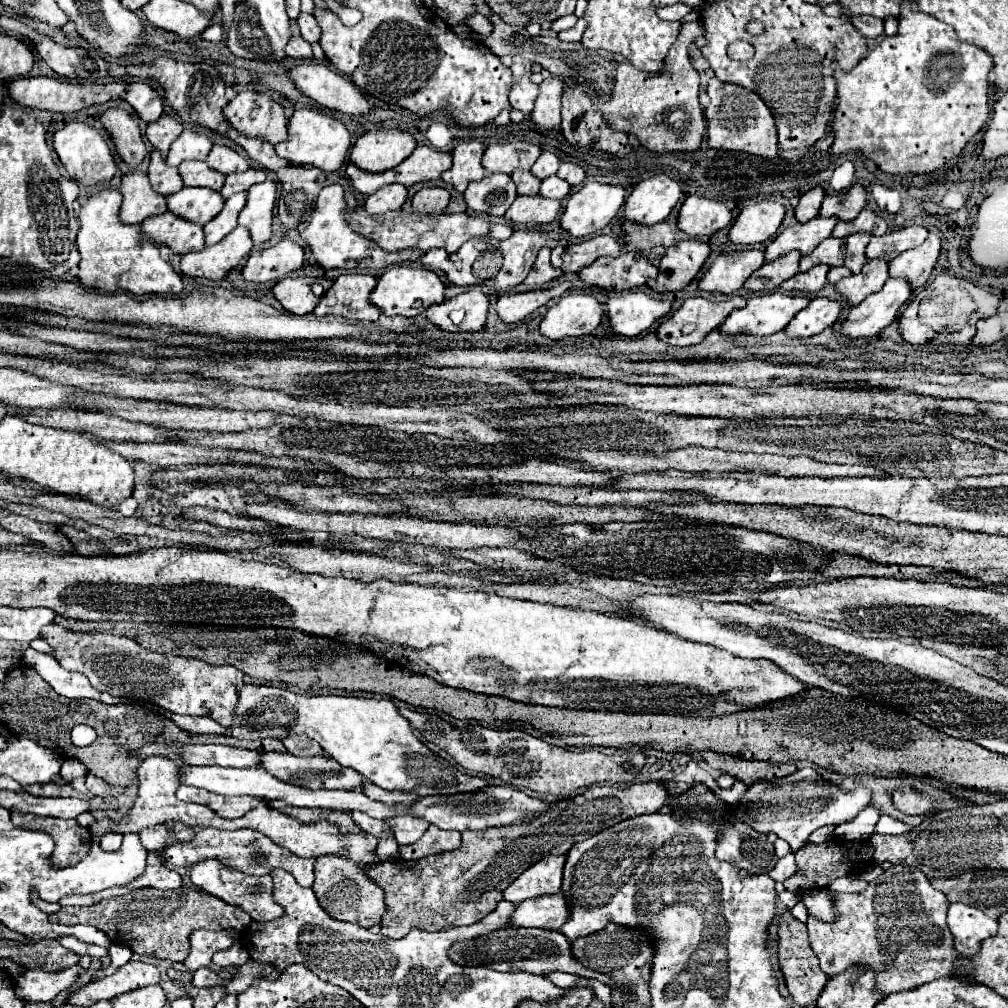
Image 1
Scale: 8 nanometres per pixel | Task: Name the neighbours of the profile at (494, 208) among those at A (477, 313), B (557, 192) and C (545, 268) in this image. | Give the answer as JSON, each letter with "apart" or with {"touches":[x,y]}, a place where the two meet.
{"A":"apart","B":"apart","C":"apart"}

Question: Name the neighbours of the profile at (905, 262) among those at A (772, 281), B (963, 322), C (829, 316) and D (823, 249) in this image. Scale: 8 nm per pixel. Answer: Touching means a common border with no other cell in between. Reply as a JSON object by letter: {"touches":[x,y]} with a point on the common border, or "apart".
{"A":"apart","B":{"touches":[924,285]},"C":"apart","D":"apart"}

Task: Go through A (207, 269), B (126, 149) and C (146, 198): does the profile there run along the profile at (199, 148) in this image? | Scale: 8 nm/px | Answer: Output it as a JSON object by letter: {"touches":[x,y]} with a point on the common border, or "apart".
{"A":"apart","B":"apart","C":"apart"}

